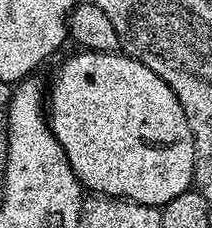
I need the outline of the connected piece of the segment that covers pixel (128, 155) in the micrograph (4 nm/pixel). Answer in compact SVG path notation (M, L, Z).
M86 50L76 51L76 56L71 56L55 72L55 81L49 84L49 123L51 133L61 142L61 150L65 150L65 158L77 174L80 184L88 193L100 196L110 196L112 198L126 198L134 204L150 204L152 206L162 206L173 202L182 192L188 191L192 187L195 178L195 143L193 134L189 130L189 122L185 118L185 110L181 110L181 102L177 102L177 94L168 84L149 66L145 66L139 60L134 60L132 56L120 54L119 52L88 52Z

